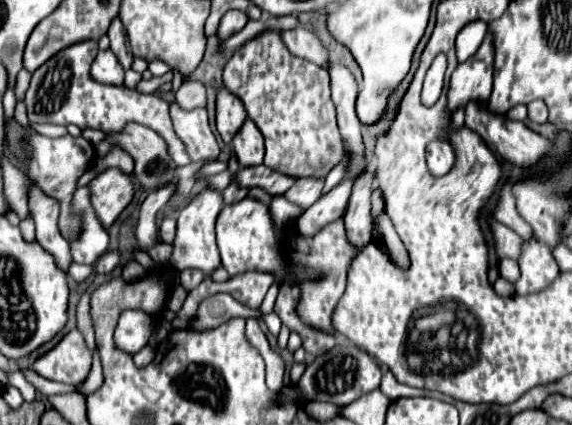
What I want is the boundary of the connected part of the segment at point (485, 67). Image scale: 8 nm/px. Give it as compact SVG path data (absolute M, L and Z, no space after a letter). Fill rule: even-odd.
M487 31L481 47L473 57L459 63L451 77L449 89L449 111L465 107L467 101L487 103L493 85L493 35Z

